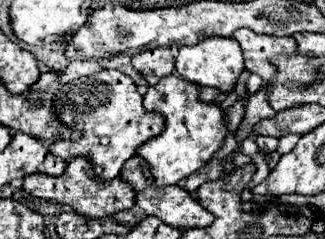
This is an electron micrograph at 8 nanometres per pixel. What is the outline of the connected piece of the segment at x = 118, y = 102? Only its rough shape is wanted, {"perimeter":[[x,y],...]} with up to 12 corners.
{"perimeter":[[119,70],[61,86],[53,108],[77,142],[55,142],[65,162],[91,160],[117,178],[163,116],[143,108]]}

